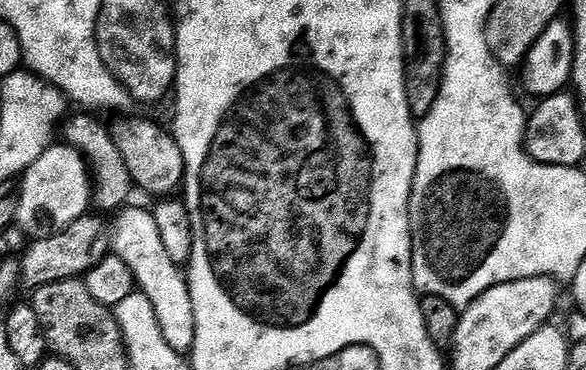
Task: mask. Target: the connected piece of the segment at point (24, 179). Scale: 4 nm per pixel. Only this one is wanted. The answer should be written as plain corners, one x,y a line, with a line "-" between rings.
67,143
58,144
50,145
21,177
16,221
19,227
34,226
47,214
54,228
65,228
88,214
87,207
91,206
94,198
94,186
85,155

